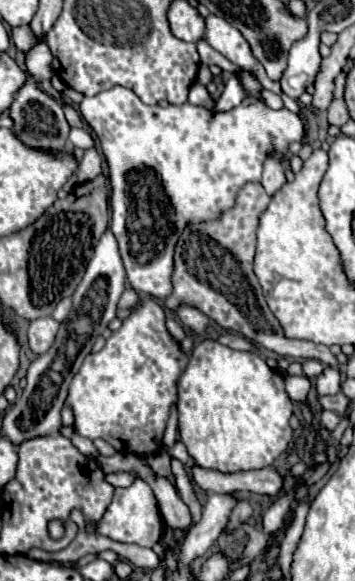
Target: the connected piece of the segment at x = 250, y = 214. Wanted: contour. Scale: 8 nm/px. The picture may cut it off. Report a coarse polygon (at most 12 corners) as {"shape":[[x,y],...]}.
{"shape":[[240,189],[220,219],[188,225],[172,295],[282,357],[338,367],[284,337],[252,271],[270,197]]}

